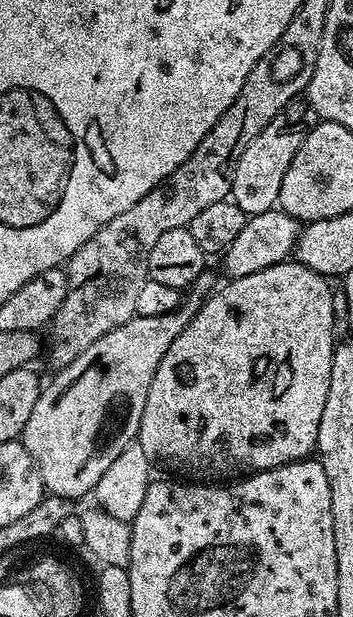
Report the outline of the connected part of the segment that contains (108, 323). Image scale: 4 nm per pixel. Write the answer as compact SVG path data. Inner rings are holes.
M253 68L251 74L243 82L235 102L227 106L227 110L211 126L211 130L195 146L195 150L168 176L162 184L154 186L150 192L143 194L131 210L123 210L123 214L115 214L111 222L107 222L67 262L69 289L67 298L63 298L63 306L55 314L51 331L53 345L48 345L47 356L60 370L91 342L99 342L103 334L123 326L123 322L132 320L137 315L135 301L143 282L149 280L147 258L151 258L151 249L155 241L167 230L188 228L191 218L200 214L207 206L226 199L233 186L233 171L251 138L275 118L289 105L290 100L300 97L306 91L301 84L285 84L285 88L277 88L277 84L261 84L261 68Z

